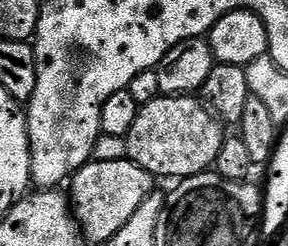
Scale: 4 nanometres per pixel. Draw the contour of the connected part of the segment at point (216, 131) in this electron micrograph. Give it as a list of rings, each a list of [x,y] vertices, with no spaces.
[[[159,95],[151,103],[138,108],[135,127],[131,127],[125,142],[129,148],[128,160],[134,161],[139,167],[143,167],[143,171],[152,173],[154,178],[177,177],[176,179],[184,179],[200,173],[208,173],[216,166],[217,156],[226,136],[226,130],[221,122],[205,108],[196,96],[166,97]]]

